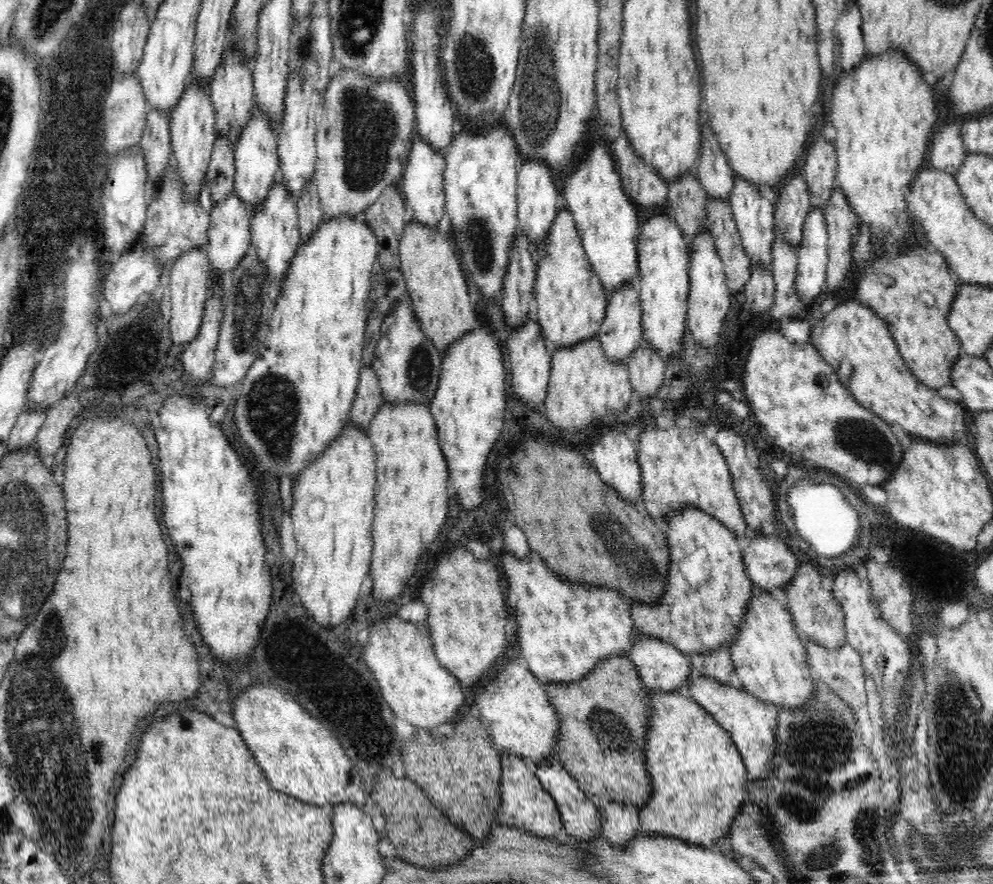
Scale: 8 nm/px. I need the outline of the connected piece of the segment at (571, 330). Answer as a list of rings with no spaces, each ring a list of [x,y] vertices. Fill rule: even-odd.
[[[562,203],[558,207],[552,230],[548,232],[538,254],[534,255],[537,270],[533,288],[538,305],[538,324],[550,354],[556,347],[572,346],[596,337],[608,306],[608,295],[600,277],[587,260],[573,214]]]

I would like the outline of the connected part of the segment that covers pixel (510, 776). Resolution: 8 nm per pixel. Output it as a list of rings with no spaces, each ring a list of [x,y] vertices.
[[[499,752],[499,757],[502,763],[502,778],[500,778],[501,805],[497,808],[495,816],[497,823],[522,829],[535,837],[556,836],[563,827],[561,814],[552,795],[536,777],[537,768],[531,767],[522,757],[508,752]]]

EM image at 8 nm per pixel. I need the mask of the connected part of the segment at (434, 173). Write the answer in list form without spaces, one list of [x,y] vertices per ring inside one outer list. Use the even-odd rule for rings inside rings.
[[[414,127],[412,146],[407,156],[402,177],[402,192],[414,210],[414,219],[429,228],[438,228],[445,213],[444,168],[445,154],[432,149],[418,134]]]

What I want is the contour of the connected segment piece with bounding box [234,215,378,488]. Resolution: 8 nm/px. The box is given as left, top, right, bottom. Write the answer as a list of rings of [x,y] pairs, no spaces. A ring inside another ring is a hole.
[[[356,215],[325,216],[322,219],[322,224],[312,232],[310,240],[298,246],[296,256],[292,258],[290,268],[286,271],[285,279],[281,286],[282,292],[280,292],[280,296],[277,296],[274,303],[266,340],[258,346],[255,361],[243,379],[241,390],[238,391],[235,401],[235,424],[239,430],[240,438],[248,444],[248,448],[252,450],[252,454],[255,456],[257,462],[256,470],[258,471],[258,468],[260,468],[260,476],[270,472],[276,478],[279,478],[281,475],[288,475],[293,488],[295,476],[318,455],[321,455],[325,446],[333,438],[336,438],[339,432],[347,425],[347,422],[350,421],[356,387],[360,382],[360,368],[363,366],[365,330],[370,311],[370,282],[372,282],[372,270],[377,257],[378,244],[376,236],[373,230],[368,227],[368,224],[365,223],[364,217]]]

